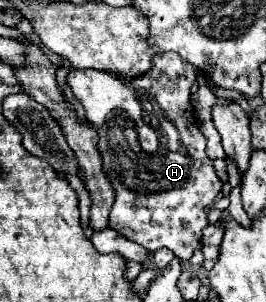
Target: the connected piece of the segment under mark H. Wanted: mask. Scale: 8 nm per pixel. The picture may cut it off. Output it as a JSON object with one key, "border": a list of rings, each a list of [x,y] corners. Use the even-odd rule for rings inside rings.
{"border":[[[171,52],[157,54],[153,58],[151,70],[145,76],[135,76],[133,80],[121,80],[121,76],[113,76],[111,72],[97,72],[95,68],[73,68],[67,74],[67,86],[71,88],[73,96],[83,104],[87,122],[99,134],[99,152],[105,176],[109,176],[111,184],[117,184],[113,208],[109,214],[109,228],[121,232],[121,236],[129,240],[135,240],[149,252],[169,248],[183,262],[187,262],[191,254],[199,248],[201,232],[209,224],[205,208],[215,200],[215,196],[223,188],[223,182],[215,174],[213,160],[205,152],[207,138],[195,124],[191,104],[191,86],[195,84],[197,68],[193,68],[193,64],[181,60],[181,56]],[[163,120],[169,120],[179,132],[179,144],[175,150],[169,150],[167,146]]]}

